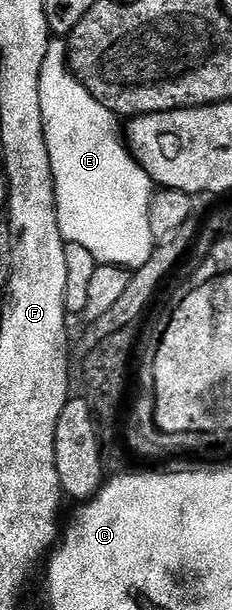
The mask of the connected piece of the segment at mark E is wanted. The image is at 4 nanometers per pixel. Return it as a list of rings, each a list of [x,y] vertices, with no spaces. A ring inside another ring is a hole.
[[[52,39],[49,51],[45,51],[45,63],[41,63],[41,115],[45,143],[49,147],[49,159],[55,180],[55,202],[61,235],[68,245],[80,245],[93,255],[100,265],[120,265],[134,271],[149,263],[157,238],[149,227],[149,207],[153,196],[151,177],[135,162],[135,156],[127,148],[121,136],[121,121],[109,111],[71,73],[67,64],[67,43]]]

